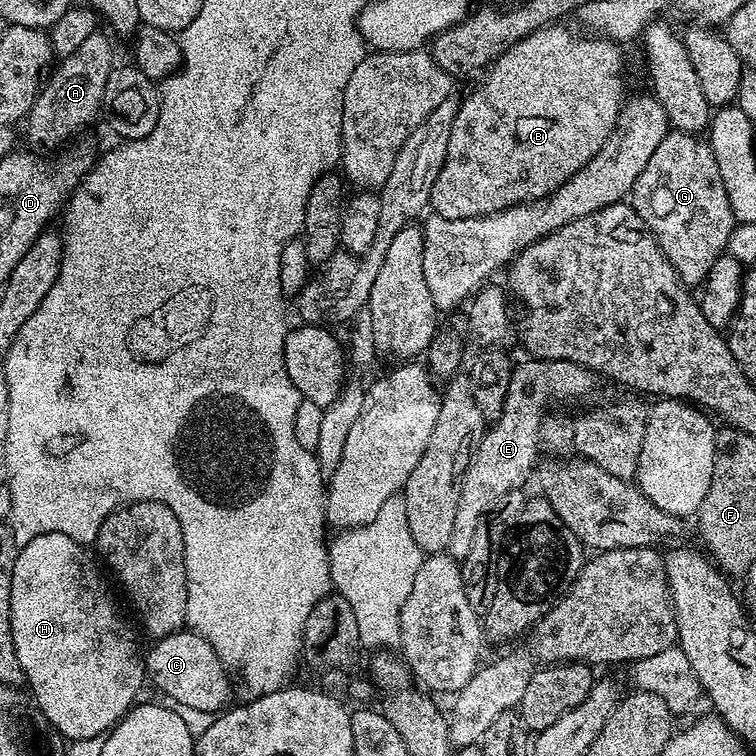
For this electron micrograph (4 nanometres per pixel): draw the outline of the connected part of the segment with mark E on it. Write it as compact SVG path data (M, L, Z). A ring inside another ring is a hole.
M525 359L525 364L517 363L512 369L509 390L506 393L505 404L502 406L498 419L491 421L490 427L476 443L476 449L472 451L470 462L460 479L460 493L458 494L458 511L454 513L454 527L450 533L450 542L446 549L447 555L453 556L457 562L463 562L466 554L470 554L470 546L474 543L474 530L478 530L478 522L489 511L495 509L500 501L511 497L515 488L520 488L528 479L533 479L534 469L537 467L536 447L542 444L540 428L546 419L547 410L551 404L559 400L584 400L596 388L597 373L580 364L569 360L537 360Z

